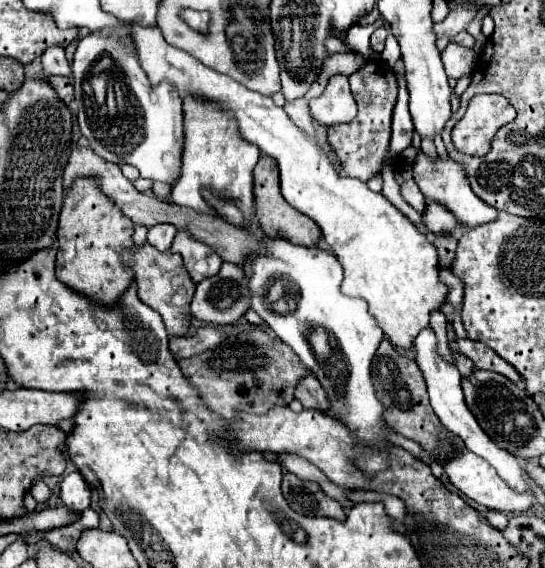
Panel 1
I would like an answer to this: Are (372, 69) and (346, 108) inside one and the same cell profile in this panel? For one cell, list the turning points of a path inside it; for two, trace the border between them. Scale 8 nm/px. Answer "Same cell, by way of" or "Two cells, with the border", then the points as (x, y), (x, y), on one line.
Two cells, with the border (328, 127), (334, 126), (335, 124), (350, 122), (353, 118), (357, 117), (357, 103), (355, 102), (353, 95), (351, 94), (348, 77)

